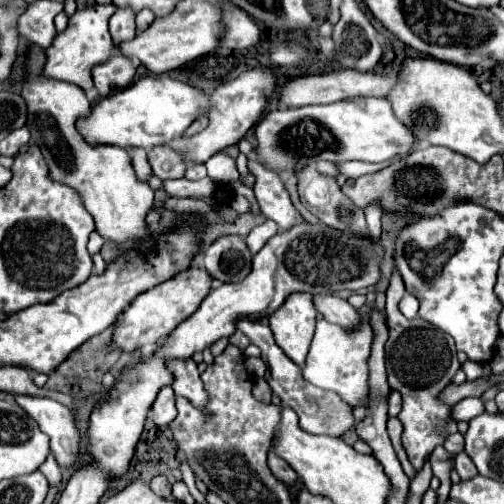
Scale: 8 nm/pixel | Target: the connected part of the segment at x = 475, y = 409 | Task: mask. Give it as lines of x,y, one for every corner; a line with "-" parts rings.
469,396
469,398
465,398
465,400
461,400
461,402
457,402
457,404
453,406
453,418
455,418
457,422
461,422
461,420
471,420
473,416
481,414
483,410
485,410
485,408
483,408
481,398

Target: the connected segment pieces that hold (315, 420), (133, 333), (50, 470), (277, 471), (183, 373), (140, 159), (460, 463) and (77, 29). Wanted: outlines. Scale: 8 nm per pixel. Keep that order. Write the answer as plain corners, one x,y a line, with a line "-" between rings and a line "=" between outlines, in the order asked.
241,320
237,322
237,328
261,350
261,358
267,360
267,374
269,374
269,386
273,390
273,394
277,394
281,398
283,406
289,406
297,412
299,416
299,426
309,432
309,434
327,434
327,436
343,436
347,430
351,430
355,426
355,416
353,416
353,408
343,402
337,394
333,392
323,392
319,388
315,388
313,384
305,382
305,378
301,376
301,368
291,362
283,350
277,346
277,342
273,340
273,332
265,322
259,320
=
189,268
157,284
155,288
139,294
117,320
117,328
113,334
113,348
133,352
137,348
143,348
145,344
157,344
159,338
167,336
177,324
187,320
199,308
203,298
211,292
211,284
213,276
205,268
=
49,456
49,458
41,464
39,470
41,470
41,472
45,474
45,478
49,480
49,486
61,486
61,468
59,468
59,464
55,462
53,456
=
271,444
271,448
269,448
267,462
269,462
269,468
273,470
273,474
275,474
281,482
285,482
285,484
293,484
293,482
297,480
297,472
295,472
283,458
279,458
279,456
275,454
273,444
=
173,360
173,362
169,362
169,370
175,376
175,382
173,382
175,394
187,398
193,406
197,406
197,410
207,412
209,394
205,394
203,382
199,378
197,362
193,362
193,360
187,360
187,362
=
143,148
133,150
133,168
135,168
137,180
141,180
141,182
147,182
153,176
149,160
147,160
147,152
=
457,454
455,456
455,470
461,476
461,480
471,479
478,474
477,468
473,466
473,462
467,454
=
95,4
91,8
79,10
69,18
69,26
59,32
53,40
53,44
45,50
45,66
41,70
41,74
45,78
53,78
53,80
61,80
61,82
69,82
75,86
81,86
85,92
93,88
93,78
91,78
91,70
93,66
99,66
101,62
107,62
111,58
113,52
113,40
107,28
109,16
115,12
115,6
101,6

